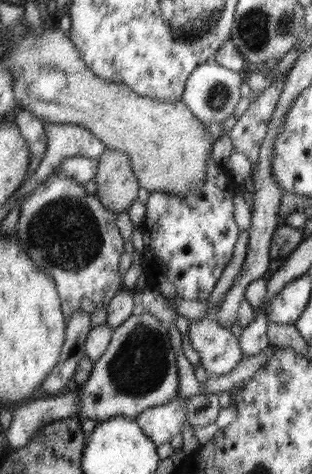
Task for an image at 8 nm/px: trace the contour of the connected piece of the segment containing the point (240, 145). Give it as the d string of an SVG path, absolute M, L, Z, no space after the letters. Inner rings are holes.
M276 74L272 84L257 94L256 101L251 101L248 110L228 132L234 151L244 153L253 166L258 163L260 147L268 133L268 123L279 103L285 79L286 74Z

